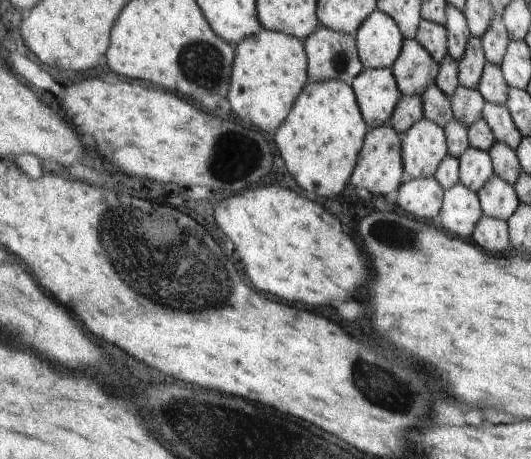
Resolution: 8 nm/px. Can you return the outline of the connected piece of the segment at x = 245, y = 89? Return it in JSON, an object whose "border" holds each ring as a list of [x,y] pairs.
{"border":[[[263,28],[258,34],[249,36],[246,40],[236,45],[237,53],[234,60],[233,74],[230,76],[230,104],[240,118],[246,122],[256,124],[264,132],[274,132],[280,129],[282,122],[289,118],[298,96],[309,84],[308,57],[305,51],[305,41],[286,34],[282,31],[271,31]]]}

